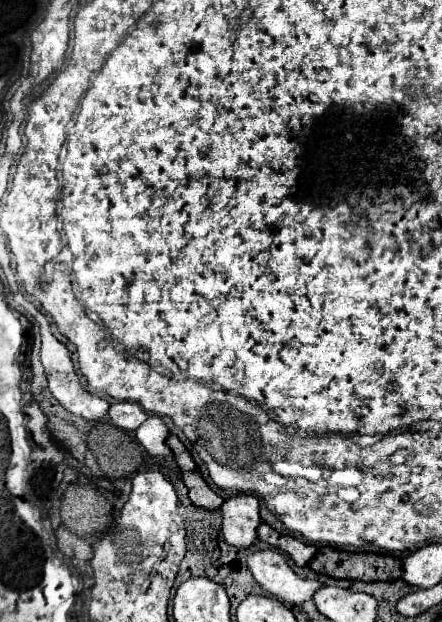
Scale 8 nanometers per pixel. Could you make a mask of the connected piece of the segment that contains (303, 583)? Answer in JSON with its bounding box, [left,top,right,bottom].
[247,549,321,605]

